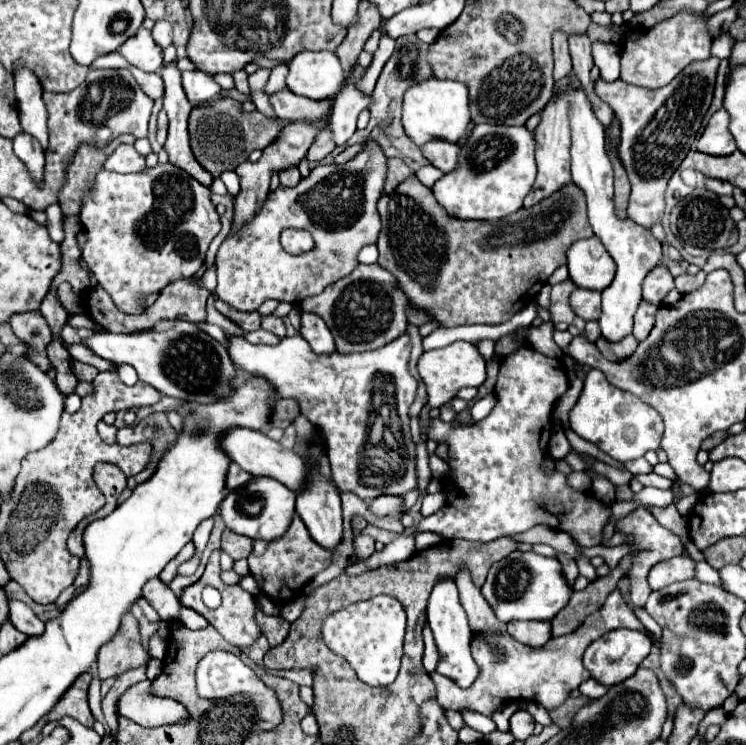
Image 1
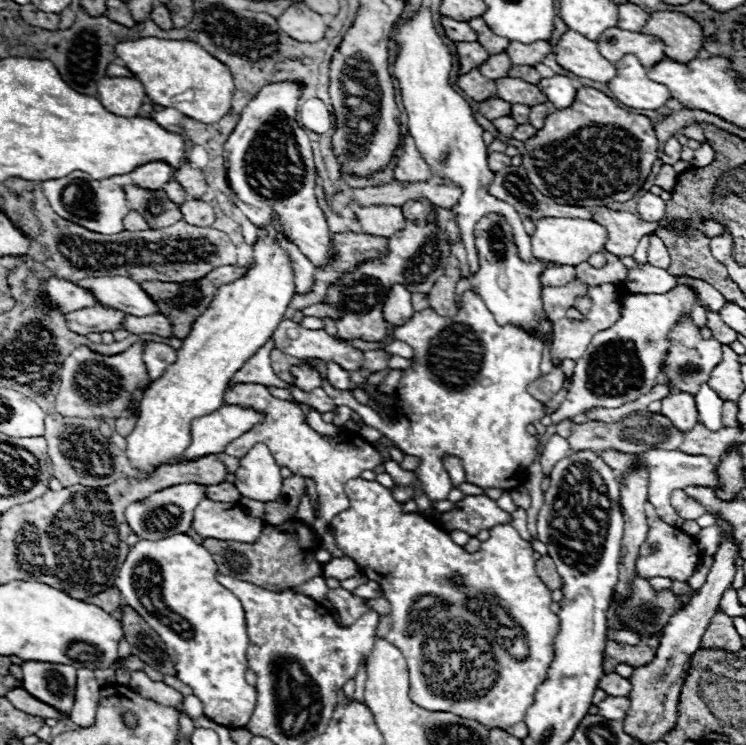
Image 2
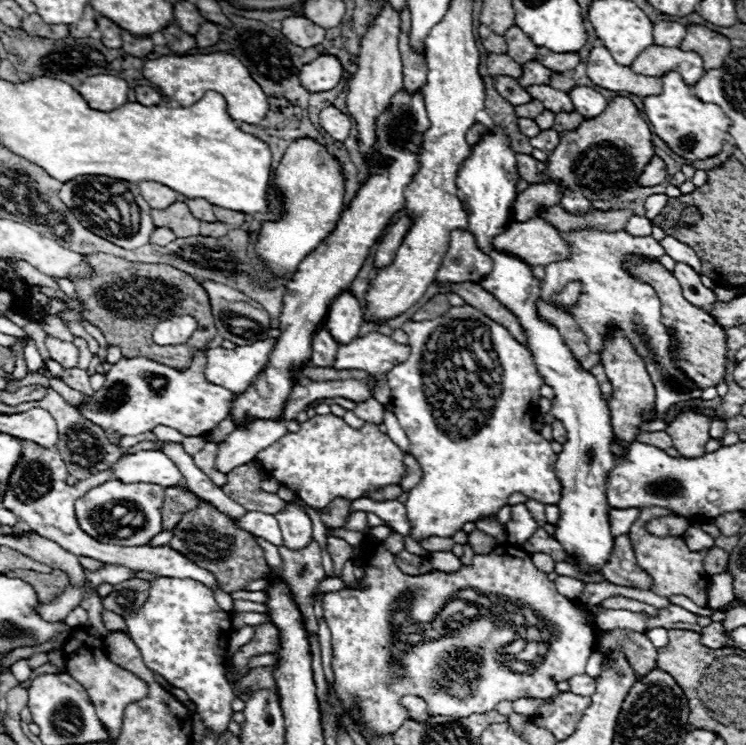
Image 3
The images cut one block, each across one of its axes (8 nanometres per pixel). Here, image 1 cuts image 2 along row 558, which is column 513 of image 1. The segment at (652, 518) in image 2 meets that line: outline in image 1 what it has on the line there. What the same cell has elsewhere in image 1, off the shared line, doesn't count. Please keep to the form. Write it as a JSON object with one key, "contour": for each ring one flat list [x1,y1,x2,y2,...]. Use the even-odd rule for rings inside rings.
{"contour":[[614,590,604,606,590,614,582,626,566,636,552,638,544,648,530,648,518,640,514,640,510,634,500,634,500,636,478,636,472,638,472,656,480,668,480,674,476,682,460,692,454,689,460,688,454,681,444,678,444,676,434,676,434,684,438,688,438,702,446,710,456,710,464,702,464,710,480,712,486,716,492,716,492,712,510,700,532,700,542,704,546,710,558,708,572,690,576,690,584,680,588,680,588,670,582,664,582,654,586,646,590,646,594,640,604,636,610,630,616,628,632,628,632,630,642,630,646,628,640,624,640,620,634,616,632,608,622,600,620,590]]}

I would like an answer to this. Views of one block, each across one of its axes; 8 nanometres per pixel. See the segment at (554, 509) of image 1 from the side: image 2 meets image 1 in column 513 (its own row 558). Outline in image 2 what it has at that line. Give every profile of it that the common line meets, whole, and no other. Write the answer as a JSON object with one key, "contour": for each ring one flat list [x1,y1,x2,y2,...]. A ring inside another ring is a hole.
{"contour":[[362,478,350,480,346,494,350,508,334,516,330,526,336,530,336,544,344,550,344,556,350,556,368,580,378,582,390,602,390,616,380,616,378,634,406,656,410,698,414,704,434,712,454,712,462,718,478,720,488,728,508,728,524,722,526,710,534,704,538,686,548,678,548,668,554,660,554,638,560,632,560,620,550,610,552,590,536,576,536,560,530,542,520,538,510,524,498,524,490,528,490,538,482,542,480,550,468,554,462,546,454,544,450,534,434,520,418,512,406,514,402,510,404,504,398,504,392,490,380,482],[452,578,460,578,460,584],[424,596,434,598,434,604,418,610,418,600],[460,624,474,626,474,634,466,634,466,628,450,628],[516,632,524,634,528,646,528,656,522,660,506,652,506,642,510,642,514,638,510,634]]}

